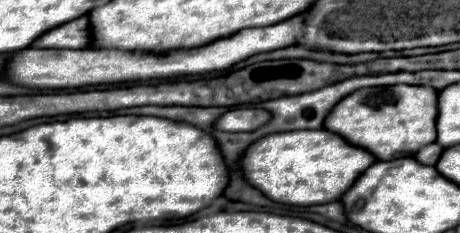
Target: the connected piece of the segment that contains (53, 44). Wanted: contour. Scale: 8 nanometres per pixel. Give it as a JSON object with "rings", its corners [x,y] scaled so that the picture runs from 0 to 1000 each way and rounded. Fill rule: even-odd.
{"rings":[[[191,69],[174,86],[152,86],[113,137],[96,137],[83,172],[70,180],[74,206],[187,206],[191,197]]]}

